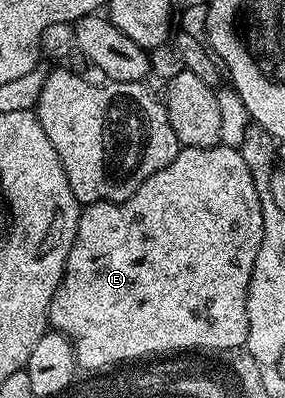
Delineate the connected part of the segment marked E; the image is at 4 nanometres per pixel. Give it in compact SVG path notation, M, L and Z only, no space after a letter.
M220 143L209 147L208 149L189 149L186 147L180 148L178 155L173 159L173 163L169 163L169 167L161 167L161 171L157 171L153 175L149 175L149 179L138 182L135 185L135 194L124 201L99 201L96 205L86 206L80 212L79 226L75 232L75 238L71 244L71 250L67 256L67 268L63 272L63 282L59 285L59 290L53 295L51 300L51 311L49 314L49 325L52 330L58 331L71 339L72 345L75 347L75 360L80 366L83 365L87 369L101 369L103 371L106 365L112 367L122 366L124 363L135 363L138 357L147 359L154 353L164 355L174 354L176 351L207 351L203 349L220 350L238 350L240 347L246 346L247 336L249 335L249 315L247 314L247 292L251 289L251 276L253 275L253 267L257 263L257 247L261 247L261 227L263 220L261 219L261 199L257 195L257 187L253 175L249 175L249 167L245 163L245 159L239 153L238 148L234 144Z

